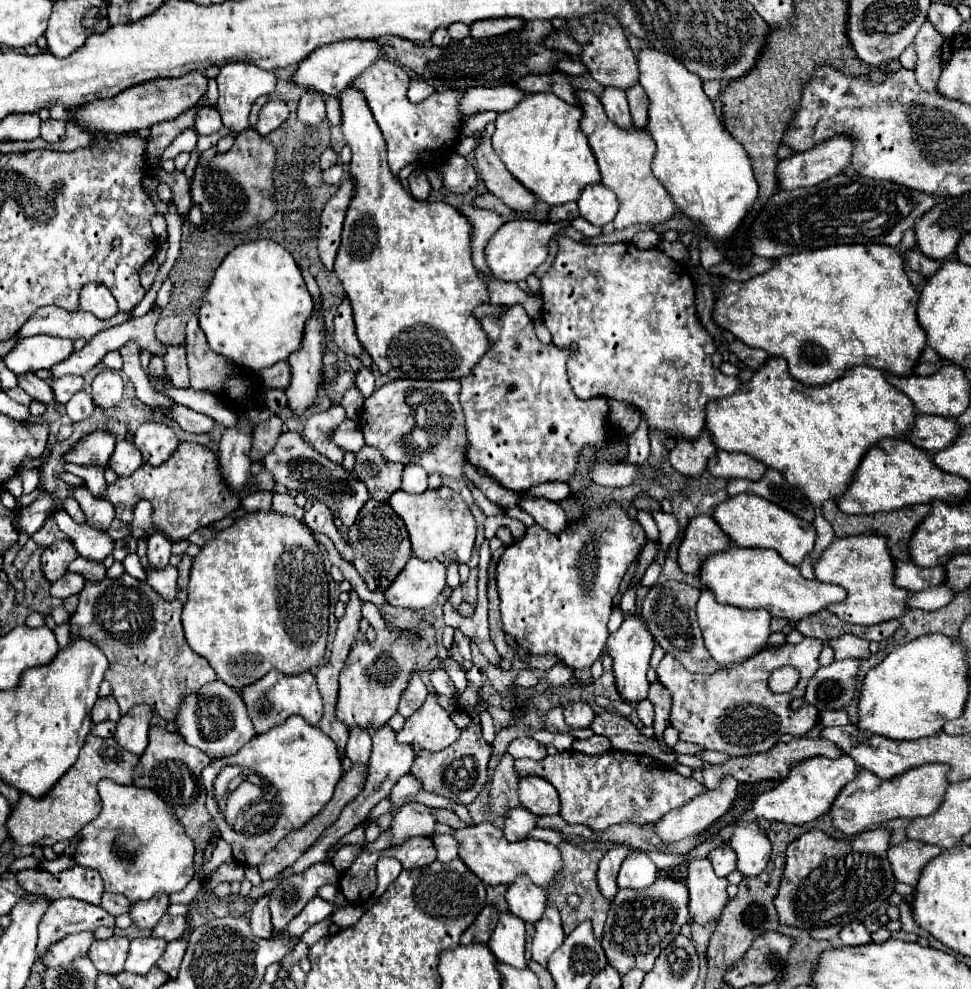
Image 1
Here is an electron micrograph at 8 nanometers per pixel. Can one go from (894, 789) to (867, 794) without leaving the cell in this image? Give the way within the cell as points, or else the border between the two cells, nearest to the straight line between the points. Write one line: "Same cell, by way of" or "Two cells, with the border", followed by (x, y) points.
Same cell, by way of (885, 793)

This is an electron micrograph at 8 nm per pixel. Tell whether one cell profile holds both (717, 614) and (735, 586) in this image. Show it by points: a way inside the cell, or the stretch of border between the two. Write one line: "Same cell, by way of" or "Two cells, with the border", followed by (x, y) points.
Two cells, with the border (701, 590), (712, 592), (714, 599), (718, 603), (733, 605), (742, 609), (766, 609), (773, 618)

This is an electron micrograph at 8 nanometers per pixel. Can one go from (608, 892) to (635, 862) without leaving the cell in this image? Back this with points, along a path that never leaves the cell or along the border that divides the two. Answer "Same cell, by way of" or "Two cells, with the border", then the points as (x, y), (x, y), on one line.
Two cells, with the border (619, 889), (617, 884), (618, 871), (620, 871), (622, 861), (624, 861), (624, 859), (627, 857), (627, 854), (631, 852)

